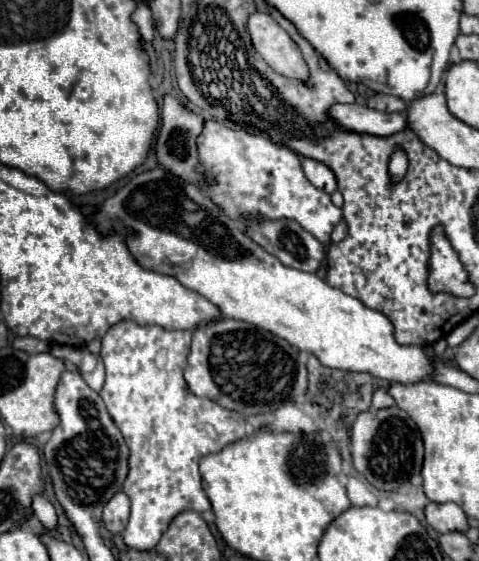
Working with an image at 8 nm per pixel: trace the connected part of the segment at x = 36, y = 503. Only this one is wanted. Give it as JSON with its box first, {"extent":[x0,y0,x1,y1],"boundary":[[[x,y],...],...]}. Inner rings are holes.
{"extent":[33,495,57,531],"boundary":[[[43,495],[33,497],[33,513],[43,523],[45,529],[49,529],[49,531],[51,529],[57,529],[57,513],[55,513],[55,507]]]}

